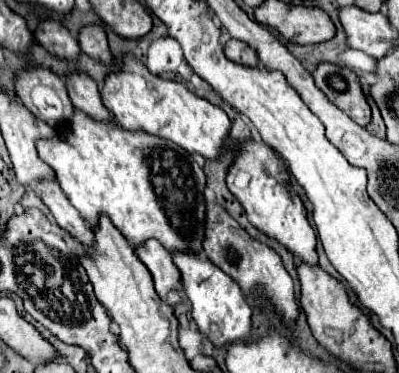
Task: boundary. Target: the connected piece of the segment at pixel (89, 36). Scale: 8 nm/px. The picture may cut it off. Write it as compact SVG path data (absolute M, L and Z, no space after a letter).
M101 25L81 27L79 35L77 35L77 41L79 41L81 51L87 53L91 59L107 63L107 65L113 63L109 47L107 47L107 37L105 37L105 31L103 31Z

